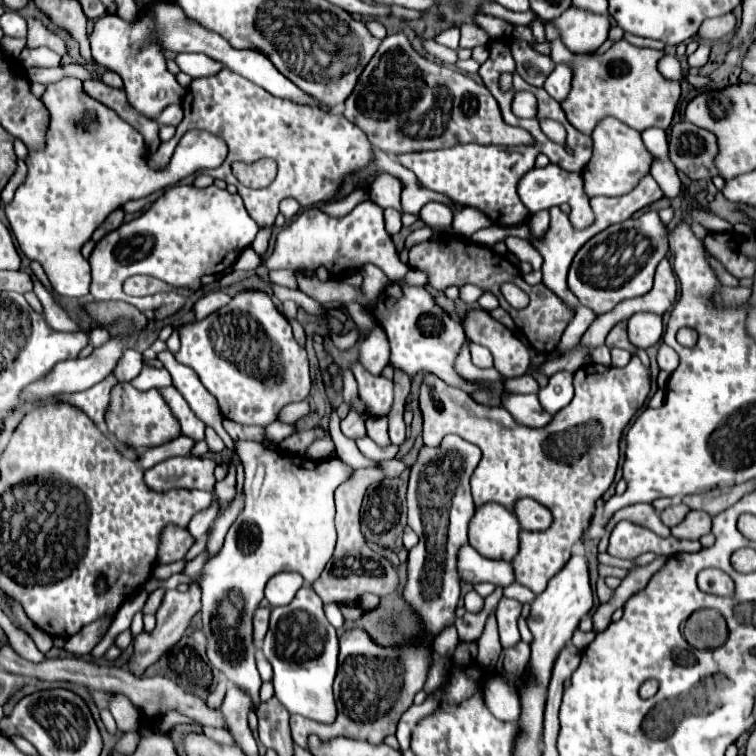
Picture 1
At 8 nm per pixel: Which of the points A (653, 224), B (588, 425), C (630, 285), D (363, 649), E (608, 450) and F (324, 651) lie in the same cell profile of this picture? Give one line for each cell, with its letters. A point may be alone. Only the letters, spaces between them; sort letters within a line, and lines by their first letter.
A C
B E
D
F

